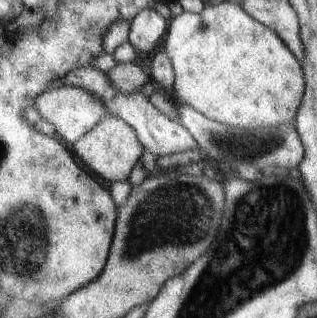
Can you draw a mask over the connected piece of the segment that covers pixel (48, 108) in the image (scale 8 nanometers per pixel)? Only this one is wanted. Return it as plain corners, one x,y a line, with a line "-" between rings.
64,85
58,89
49,89
36,98
34,106
42,118
55,126
62,138
71,145
87,136
107,116
113,116
105,101
86,88

